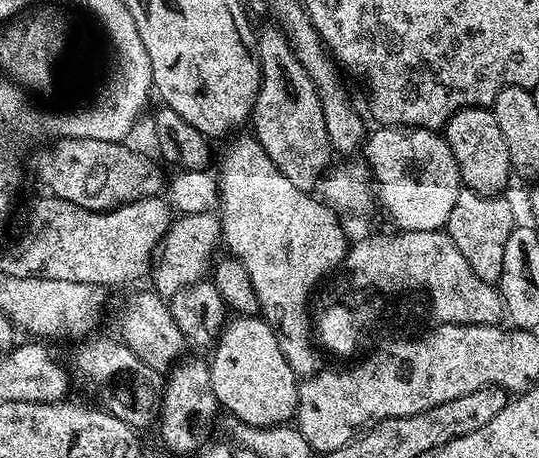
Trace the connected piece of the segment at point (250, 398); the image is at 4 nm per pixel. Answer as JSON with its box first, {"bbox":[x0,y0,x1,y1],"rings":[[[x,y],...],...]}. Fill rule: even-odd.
{"bbox":[207,316,298,426],"rings":[[[233,316],[225,324],[211,353],[207,362],[210,383],[219,408],[225,414],[250,426],[281,425],[295,416],[298,378],[282,355],[267,321],[259,316]]]}

